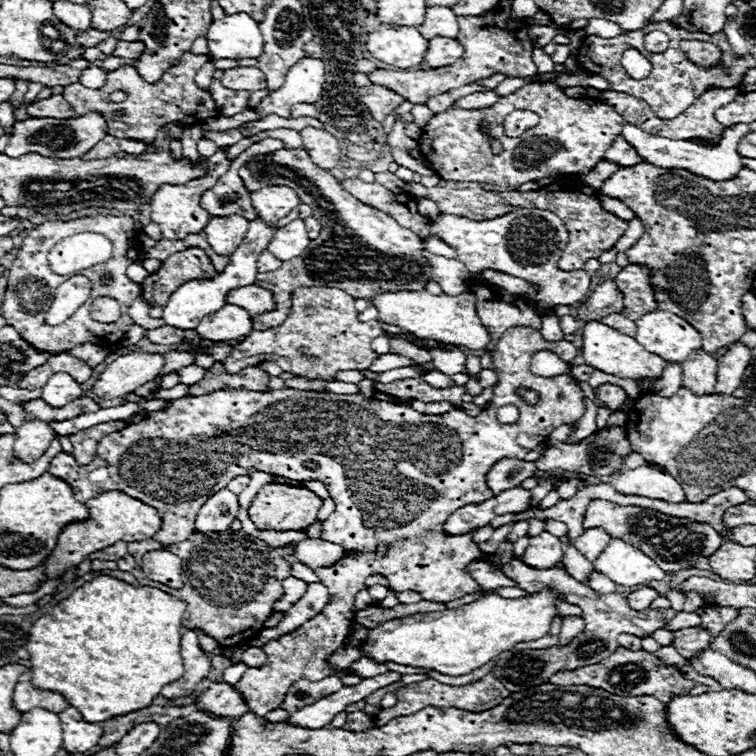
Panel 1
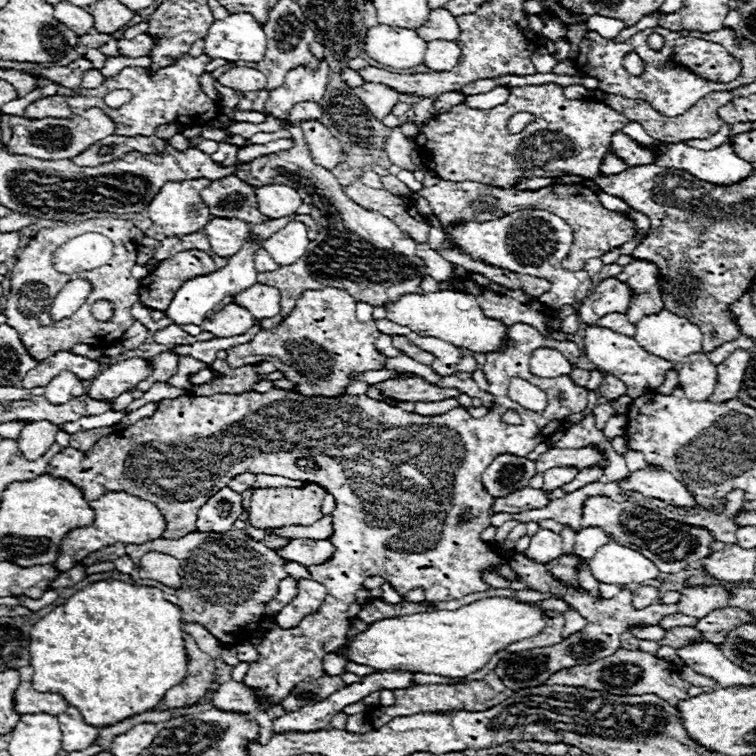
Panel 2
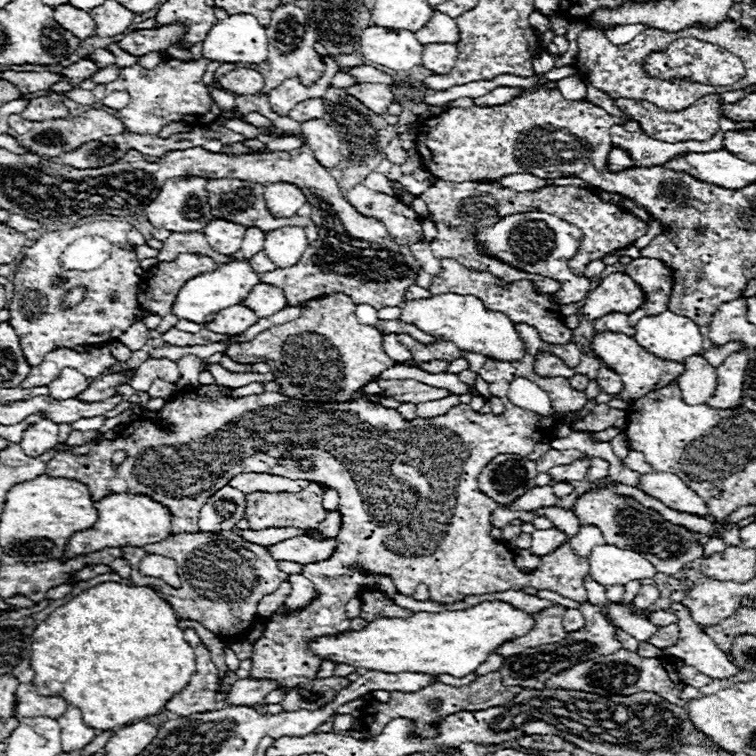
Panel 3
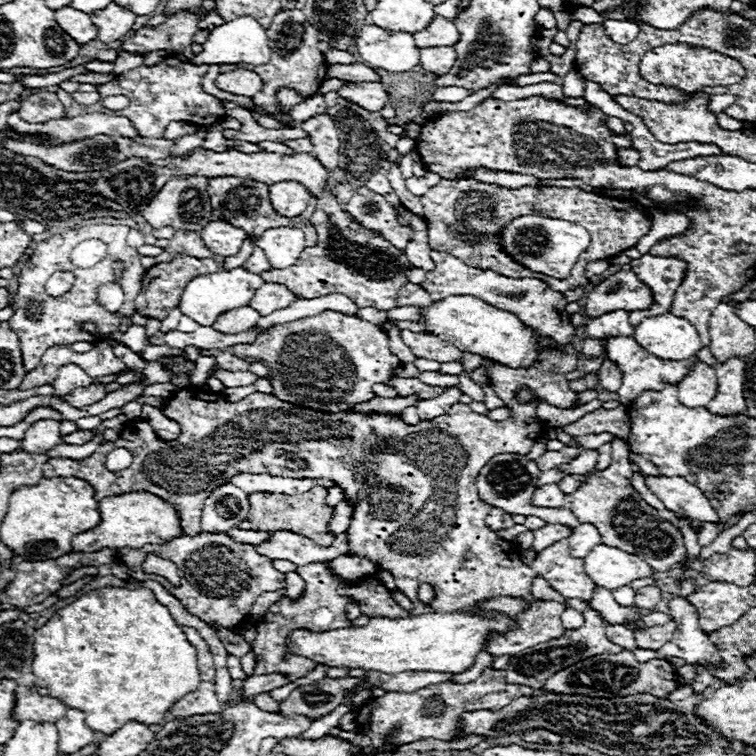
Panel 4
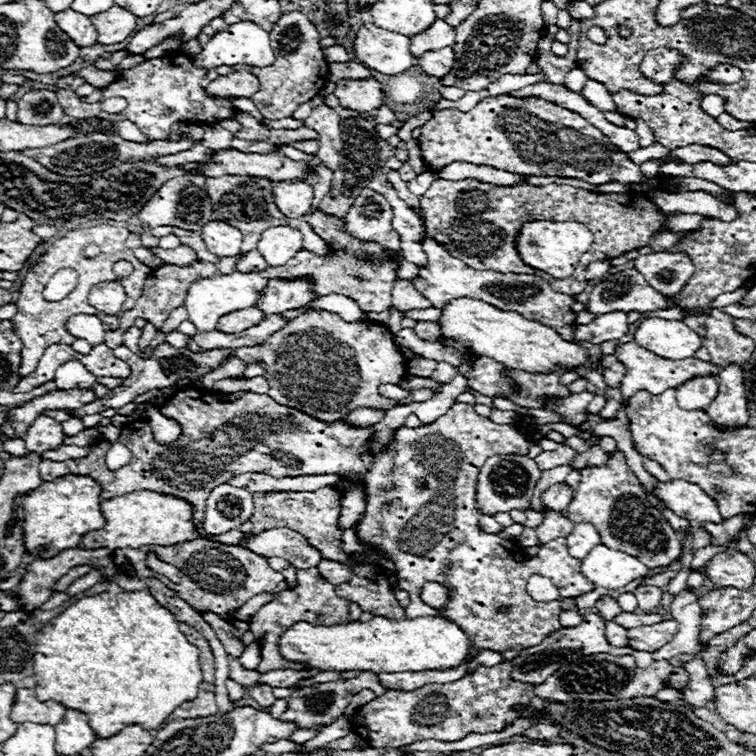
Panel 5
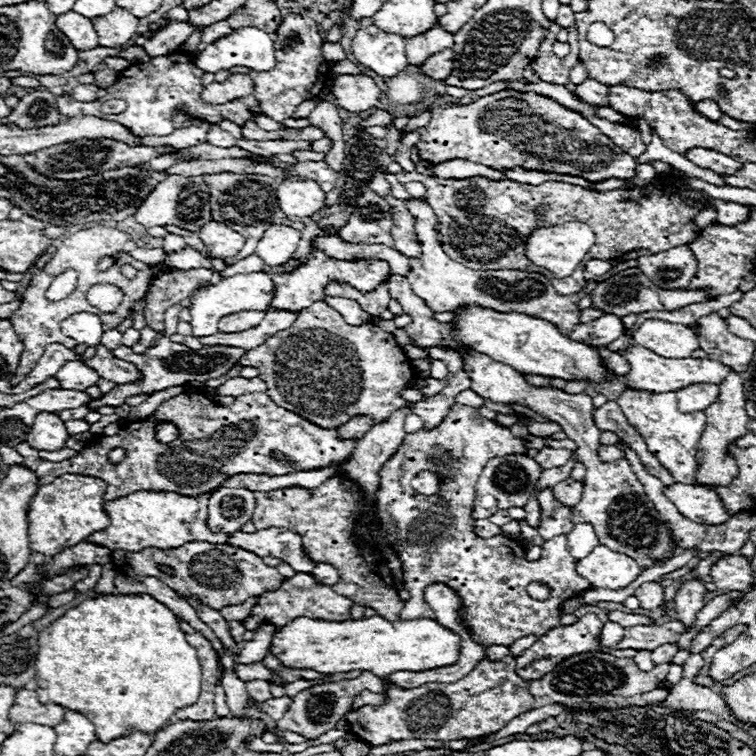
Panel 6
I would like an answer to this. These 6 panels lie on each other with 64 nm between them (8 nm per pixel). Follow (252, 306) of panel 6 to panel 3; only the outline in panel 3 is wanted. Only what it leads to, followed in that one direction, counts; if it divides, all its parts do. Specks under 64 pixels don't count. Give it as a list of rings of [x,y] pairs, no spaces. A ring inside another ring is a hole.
[[[232,260],[228,264],[222,264],[214,272],[206,272],[206,274],[200,274],[200,276],[188,280],[172,304],[172,314],[178,320],[190,320],[196,324],[210,322],[214,318],[214,314],[218,314],[220,310],[240,304],[242,296],[246,296],[250,292],[250,288],[254,288],[254,284],[258,284],[258,282],[260,282],[258,274],[252,270],[248,260]]]

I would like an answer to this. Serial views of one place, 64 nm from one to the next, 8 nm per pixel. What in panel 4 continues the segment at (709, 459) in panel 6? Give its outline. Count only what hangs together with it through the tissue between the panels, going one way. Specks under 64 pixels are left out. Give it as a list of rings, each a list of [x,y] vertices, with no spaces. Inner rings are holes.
[[[738,356],[728,358],[724,364],[720,364],[716,368],[716,376],[718,376],[718,390],[716,396],[708,402],[706,408],[710,408],[710,412],[722,416],[722,414],[738,414],[746,410],[744,404],[744,360]]]

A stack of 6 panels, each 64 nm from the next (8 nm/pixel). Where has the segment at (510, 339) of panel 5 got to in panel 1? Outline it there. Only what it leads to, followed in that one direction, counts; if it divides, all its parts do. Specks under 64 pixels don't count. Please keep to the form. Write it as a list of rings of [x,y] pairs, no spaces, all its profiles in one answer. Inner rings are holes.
[[[428,290],[418,292],[384,292],[376,294],[372,304],[378,308],[378,320],[386,324],[400,326],[402,330],[418,336],[418,338],[430,338],[438,342],[448,342],[454,346],[466,346],[470,350],[484,350],[488,344],[488,330],[480,324],[476,316],[476,296],[472,292],[464,292],[460,296],[434,296]]]

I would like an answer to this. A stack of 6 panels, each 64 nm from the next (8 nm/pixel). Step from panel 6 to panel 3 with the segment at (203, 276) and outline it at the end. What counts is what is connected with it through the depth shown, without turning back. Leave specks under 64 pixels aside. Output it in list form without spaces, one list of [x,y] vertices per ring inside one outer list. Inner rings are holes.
[[[180,254],[172,262],[158,262],[140,278],[138,304],[146,312],[166,316],[172,310],[176,294],[190,278],[214,272],[216,268],[218,264],[212,258],[200,254]]]

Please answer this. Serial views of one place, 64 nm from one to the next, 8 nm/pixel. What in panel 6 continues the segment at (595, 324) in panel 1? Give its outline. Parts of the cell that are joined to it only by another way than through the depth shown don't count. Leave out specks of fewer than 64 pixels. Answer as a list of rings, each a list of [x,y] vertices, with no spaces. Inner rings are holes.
[[[628,346],[626,350],[620,352],[628,364],[630,364],[630,372],[624,378],[626,388],[630,390],[646,390],[652,394],[660,394],[660,392],[670,392],[670,390],[680,390],[688,384],[696,384],[696,382],[714,382],[720,384],[726,376],[726,372],[730,372],[728,366],[716,362],[716,360],[700,360],[700,358],[688,358],[688,360],[670,360],[670,358],[662,358],[658,354],[654,354],[648,348],[642,346]]]

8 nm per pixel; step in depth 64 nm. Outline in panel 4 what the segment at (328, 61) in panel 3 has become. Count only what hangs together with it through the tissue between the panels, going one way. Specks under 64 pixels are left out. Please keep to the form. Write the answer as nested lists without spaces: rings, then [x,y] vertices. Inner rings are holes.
[[[281,88],[277,93],[277,101],[280,103],[281,112],[287,114],[293,106],[304,101],[304,96],[296,94],[290,88]]]

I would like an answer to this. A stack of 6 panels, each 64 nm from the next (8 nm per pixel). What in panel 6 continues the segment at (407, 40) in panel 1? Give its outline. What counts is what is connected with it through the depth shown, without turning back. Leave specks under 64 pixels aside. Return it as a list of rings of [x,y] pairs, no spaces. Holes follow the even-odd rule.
[[[374,24],[362,26],[352,40],[354,58],[380,76],[392,78],[408,68],[406,38],[388,34]]]

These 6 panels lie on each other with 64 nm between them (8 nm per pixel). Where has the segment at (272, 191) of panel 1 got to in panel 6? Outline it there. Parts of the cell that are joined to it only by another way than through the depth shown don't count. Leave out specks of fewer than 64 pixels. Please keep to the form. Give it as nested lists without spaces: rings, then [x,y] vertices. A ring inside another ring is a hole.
[[[288,178],[288,180],[290,182],[282,182],[276,188],[278,206],[288,216],[288,220],[298,222],[306,216],[312,216],[324,206],[326,194],[314,180],[308,178]]]

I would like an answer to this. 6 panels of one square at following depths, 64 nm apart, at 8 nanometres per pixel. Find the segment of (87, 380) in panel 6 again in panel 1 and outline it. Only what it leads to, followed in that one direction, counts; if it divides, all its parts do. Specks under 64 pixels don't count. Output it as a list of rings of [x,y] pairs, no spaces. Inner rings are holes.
[[[54,374],[46,386],[42,388],[42,400],[46,404],[50,404],[52,408],[62,408],[66,404],[70,404],[72,400],[80,398],[82,396],[82,388],[80,384],[70,376],[70,374]]]

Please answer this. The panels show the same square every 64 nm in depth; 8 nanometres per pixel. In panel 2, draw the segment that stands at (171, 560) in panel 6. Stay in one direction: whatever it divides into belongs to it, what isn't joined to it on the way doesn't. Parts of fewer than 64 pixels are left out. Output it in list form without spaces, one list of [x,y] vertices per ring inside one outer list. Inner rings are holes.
[[[228,530],[228,532],[192,532],[190,536],[184,536],[182,540],[150,540],[144,544],[126,544],[126,554],[134,560],[136,568],[132,572],[134,582],[142,580],[138,576],[138,562],[146,552],[164,552],[180,560],[182,564],[182,588],[168,588],[156,582],[154,586],[166,592],[166,598],[174,604],[180,604],[182,608],[182,622],[196,622],[202,624],[210,634],[214,634],[222,644],[230,644],[230,636],[224,634],[236,634],[248,624],[258,624],[264,618],[264,606],[278,594],[278,584],[288,574],[284,570],[286,560],[280,558],[274,550],[264,546],[262,542],[252,540],[250,536],[242,534],[240,530]]]

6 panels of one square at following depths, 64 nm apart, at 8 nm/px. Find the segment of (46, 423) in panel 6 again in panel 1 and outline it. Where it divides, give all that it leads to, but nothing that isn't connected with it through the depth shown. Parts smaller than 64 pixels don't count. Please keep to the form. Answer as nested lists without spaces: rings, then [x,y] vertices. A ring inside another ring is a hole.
[[[28,420],[16,428],[14,452],[22,462],[30,464],[46,452],[46,448],[50,446],[50,440],[54,440],[54,436],[56,436],[54,430],[46,422]]]

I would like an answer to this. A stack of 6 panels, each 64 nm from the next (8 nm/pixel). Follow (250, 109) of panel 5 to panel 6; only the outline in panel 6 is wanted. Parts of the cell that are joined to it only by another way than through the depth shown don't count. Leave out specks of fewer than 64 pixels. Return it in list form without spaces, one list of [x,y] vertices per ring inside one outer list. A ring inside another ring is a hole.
[[[253,113],[254,121],[260,126],[260,128],[266,131],[274,131],[278,129],[285,128],[284,125],[278,123],[271,118],[264,116],[263,114]]]

